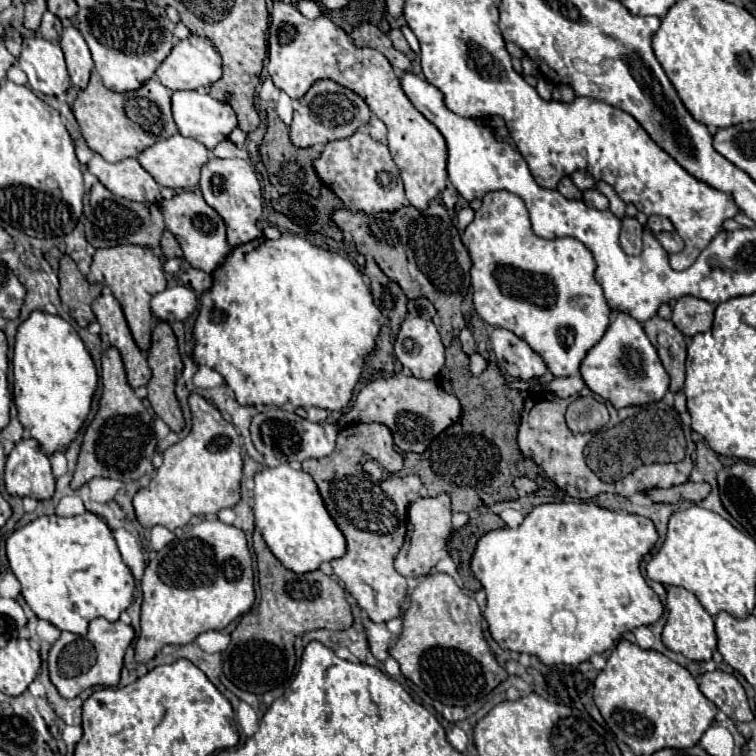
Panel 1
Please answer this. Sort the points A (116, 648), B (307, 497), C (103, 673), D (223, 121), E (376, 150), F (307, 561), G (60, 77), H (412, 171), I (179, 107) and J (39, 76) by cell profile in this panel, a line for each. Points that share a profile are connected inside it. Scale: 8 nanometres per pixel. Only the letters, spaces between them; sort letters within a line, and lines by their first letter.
A C
B F
D I
E
G J
H

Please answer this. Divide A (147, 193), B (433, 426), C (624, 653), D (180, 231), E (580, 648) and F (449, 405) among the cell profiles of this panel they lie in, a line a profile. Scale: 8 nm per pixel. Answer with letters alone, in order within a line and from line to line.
A
B F
C
D
E

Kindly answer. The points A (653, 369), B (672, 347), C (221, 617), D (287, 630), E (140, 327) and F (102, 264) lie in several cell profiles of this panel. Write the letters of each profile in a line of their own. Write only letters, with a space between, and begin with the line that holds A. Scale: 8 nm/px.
A
B
C
D
E F

